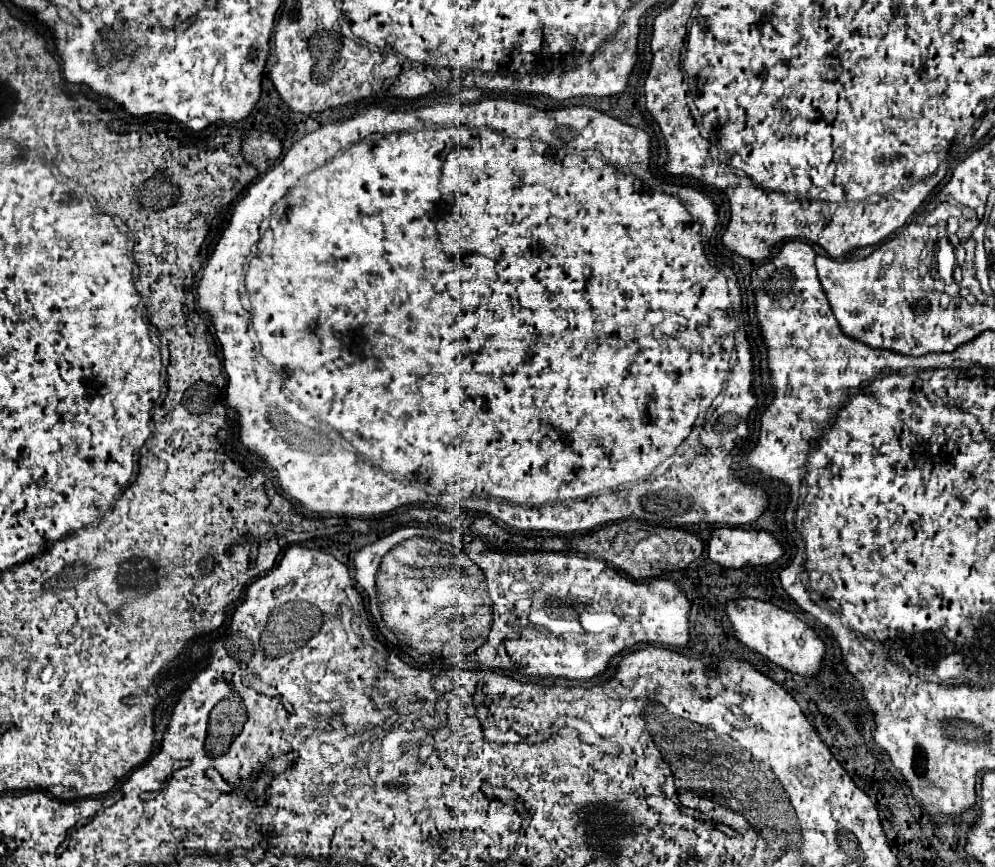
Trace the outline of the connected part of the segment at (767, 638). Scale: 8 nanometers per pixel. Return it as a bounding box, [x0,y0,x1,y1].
[726,599,826,677]

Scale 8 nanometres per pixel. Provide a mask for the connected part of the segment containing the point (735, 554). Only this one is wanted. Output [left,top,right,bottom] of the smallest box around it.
[708,527,784,569]

